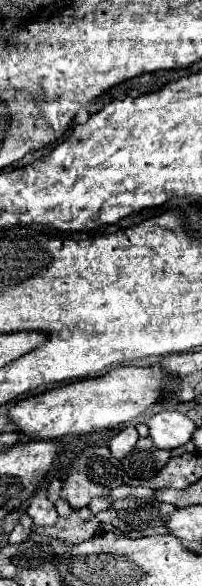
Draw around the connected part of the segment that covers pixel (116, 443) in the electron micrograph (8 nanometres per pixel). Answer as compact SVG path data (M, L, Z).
M128 426L128 428L124 428L122 432L118 432L118 434L110 440L110 452L114 454L114 458L122 460L122 458L134 448L136 440L138 440L136 428L134 428L134 426Z

